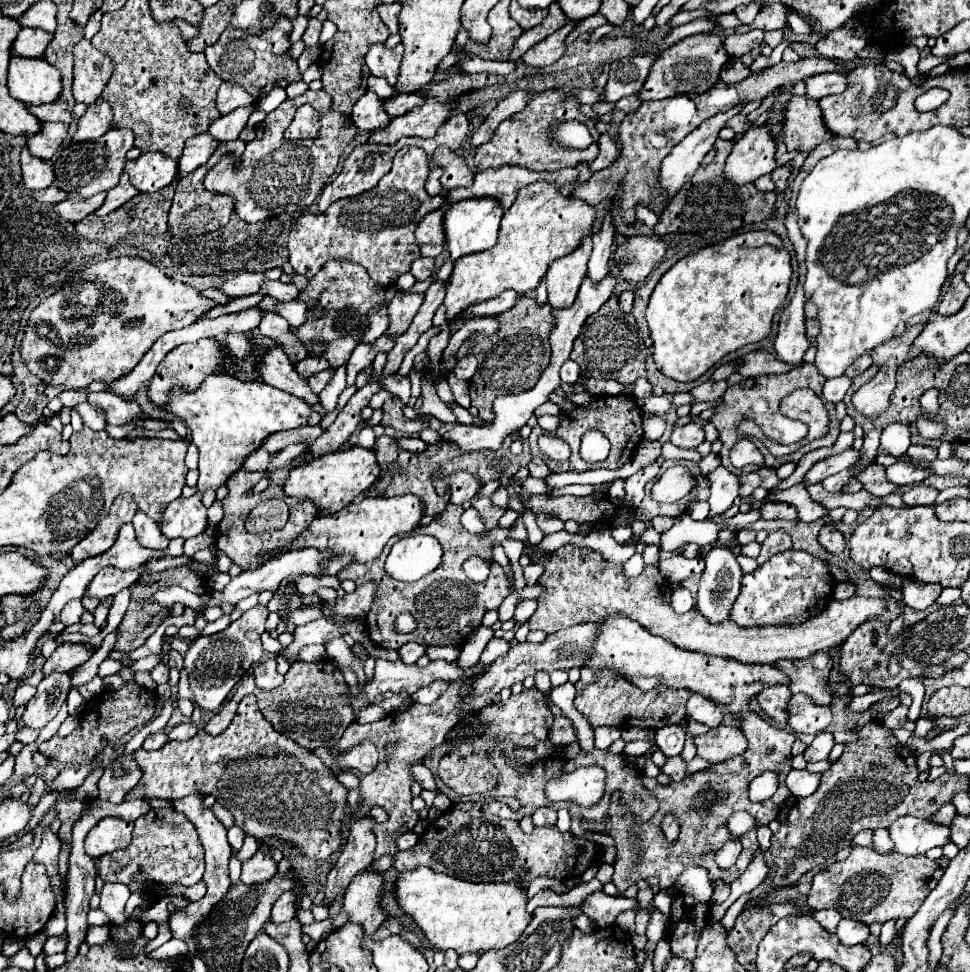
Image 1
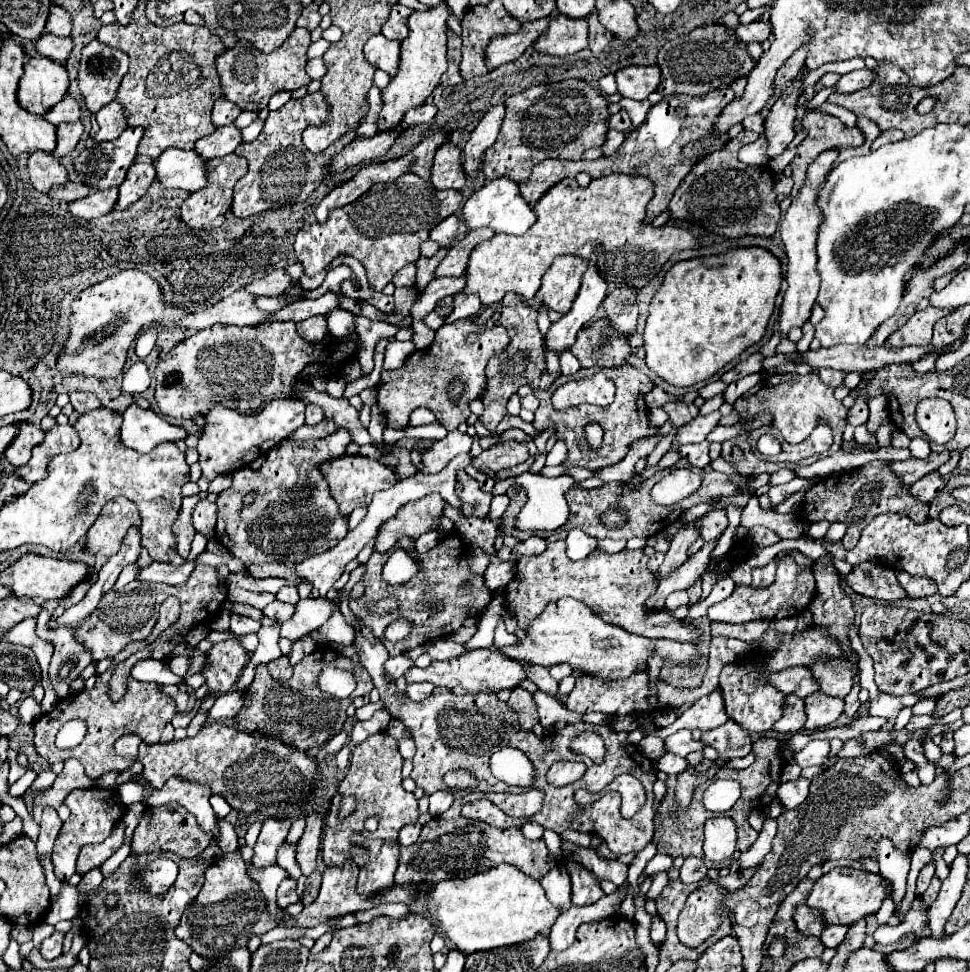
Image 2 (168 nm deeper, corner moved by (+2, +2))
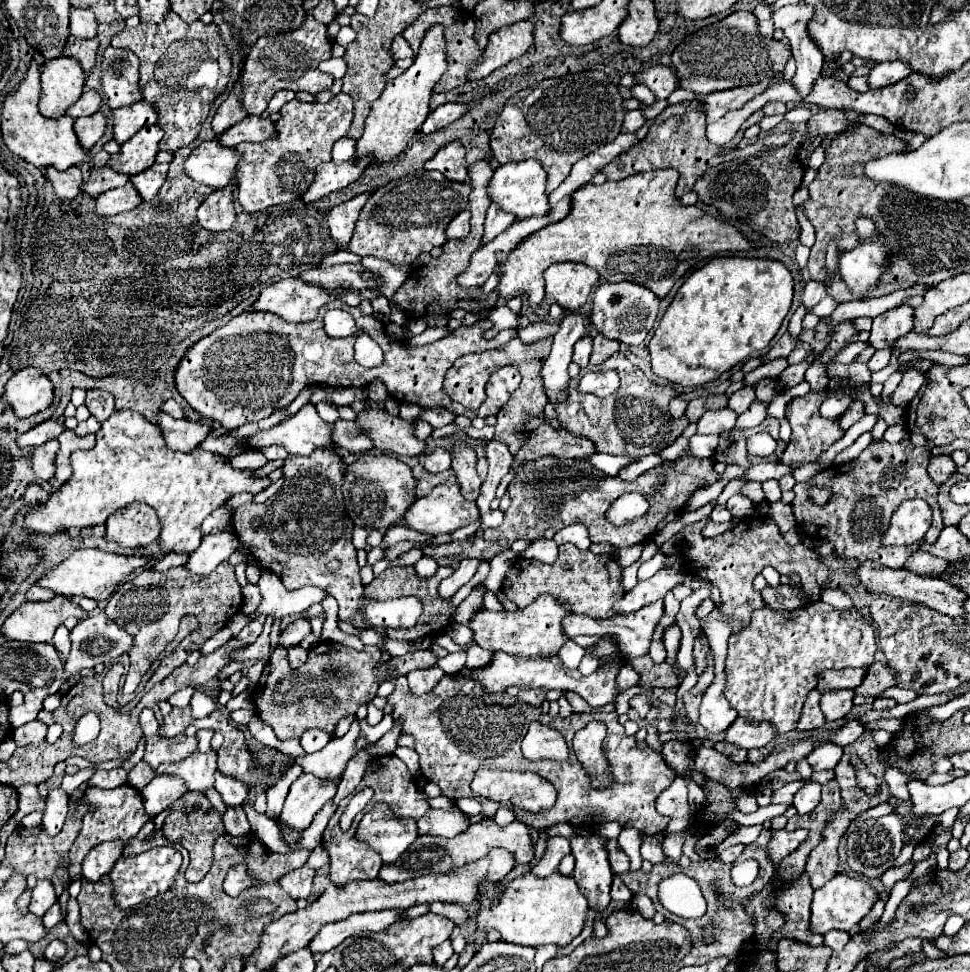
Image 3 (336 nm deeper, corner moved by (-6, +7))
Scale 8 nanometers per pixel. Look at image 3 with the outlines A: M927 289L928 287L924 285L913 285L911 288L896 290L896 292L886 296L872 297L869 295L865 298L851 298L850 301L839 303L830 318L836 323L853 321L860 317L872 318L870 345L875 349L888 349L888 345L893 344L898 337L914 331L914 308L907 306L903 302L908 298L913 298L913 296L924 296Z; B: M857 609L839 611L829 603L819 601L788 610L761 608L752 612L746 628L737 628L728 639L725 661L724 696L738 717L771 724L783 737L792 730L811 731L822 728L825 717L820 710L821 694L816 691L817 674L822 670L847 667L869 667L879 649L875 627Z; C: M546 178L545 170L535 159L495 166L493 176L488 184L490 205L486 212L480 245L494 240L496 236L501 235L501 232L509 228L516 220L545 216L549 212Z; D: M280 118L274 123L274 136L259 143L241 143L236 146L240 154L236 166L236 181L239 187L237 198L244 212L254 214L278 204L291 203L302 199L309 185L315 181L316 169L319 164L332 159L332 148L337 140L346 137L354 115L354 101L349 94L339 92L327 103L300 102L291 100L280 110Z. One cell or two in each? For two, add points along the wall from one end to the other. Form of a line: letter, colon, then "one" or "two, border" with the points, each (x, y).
A: two, border (903, 304), (887, 309), (883, 313), (878, 313), (872, 318)
B: two, border (815, 689), (813, 688), (806, 695), (795, 724), (796, 728)
C: two, border (490, 203), (495, 203), (516, 219)
D: one

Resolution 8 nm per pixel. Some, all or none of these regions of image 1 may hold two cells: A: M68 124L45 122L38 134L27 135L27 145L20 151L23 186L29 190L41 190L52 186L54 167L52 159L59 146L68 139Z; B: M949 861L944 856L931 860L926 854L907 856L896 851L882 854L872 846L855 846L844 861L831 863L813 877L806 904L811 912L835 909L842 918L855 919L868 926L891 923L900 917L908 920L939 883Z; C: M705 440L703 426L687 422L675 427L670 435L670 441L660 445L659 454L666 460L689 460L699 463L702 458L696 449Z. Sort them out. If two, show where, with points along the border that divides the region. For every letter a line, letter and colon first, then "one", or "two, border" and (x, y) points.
A: two, border (26, 146), (33, 155), (51, 160)
B: one
C: two, border (670, 440), (678, 447), (695, 449)

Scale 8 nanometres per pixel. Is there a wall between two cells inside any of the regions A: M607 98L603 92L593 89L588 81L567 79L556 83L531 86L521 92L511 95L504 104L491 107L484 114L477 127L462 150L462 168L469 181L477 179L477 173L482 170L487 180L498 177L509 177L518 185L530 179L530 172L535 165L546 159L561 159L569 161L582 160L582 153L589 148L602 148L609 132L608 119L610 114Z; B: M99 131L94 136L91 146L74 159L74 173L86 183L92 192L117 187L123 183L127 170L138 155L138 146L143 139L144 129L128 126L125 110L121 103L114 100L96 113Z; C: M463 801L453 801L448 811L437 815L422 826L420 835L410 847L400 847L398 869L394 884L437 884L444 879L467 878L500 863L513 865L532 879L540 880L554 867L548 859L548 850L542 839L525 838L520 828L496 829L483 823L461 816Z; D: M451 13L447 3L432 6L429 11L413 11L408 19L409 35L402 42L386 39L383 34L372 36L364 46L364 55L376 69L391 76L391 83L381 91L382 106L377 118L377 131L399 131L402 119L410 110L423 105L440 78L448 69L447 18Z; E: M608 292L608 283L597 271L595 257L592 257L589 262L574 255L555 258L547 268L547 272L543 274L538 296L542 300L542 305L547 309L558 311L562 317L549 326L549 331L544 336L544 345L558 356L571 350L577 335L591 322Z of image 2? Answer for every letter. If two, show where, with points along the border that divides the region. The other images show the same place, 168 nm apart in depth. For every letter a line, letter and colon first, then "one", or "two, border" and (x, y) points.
A: two, border (504, 104), (504, 113), (498, 134), (481, 157), (482, 169)
B: two, border (127, 125), (117, 138), (101, 142), (93, 141)
C: one
D: two, border (401, 42), (398, 66), (391, 76)
E: two, border (588, 262), (582, 274), (578, 293), (570, 308), (562, 314)

